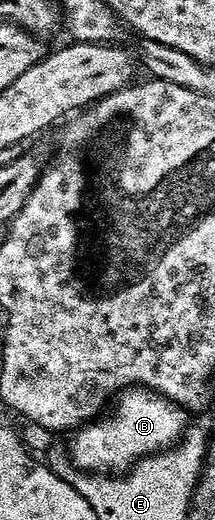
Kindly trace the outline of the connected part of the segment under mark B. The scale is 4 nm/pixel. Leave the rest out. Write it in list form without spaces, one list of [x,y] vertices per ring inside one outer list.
[[[140,387],[124,390],[112,409],[110,417],[105,415],[94,419],[72,434],[73,442],[68,452],[73,452],[85,464],[82,466],[96,467],[101,471],[128,470],[142,457],[152,457],[154,453],[176,445],[187,428],[186,410],[158,393],[150,393]]]

